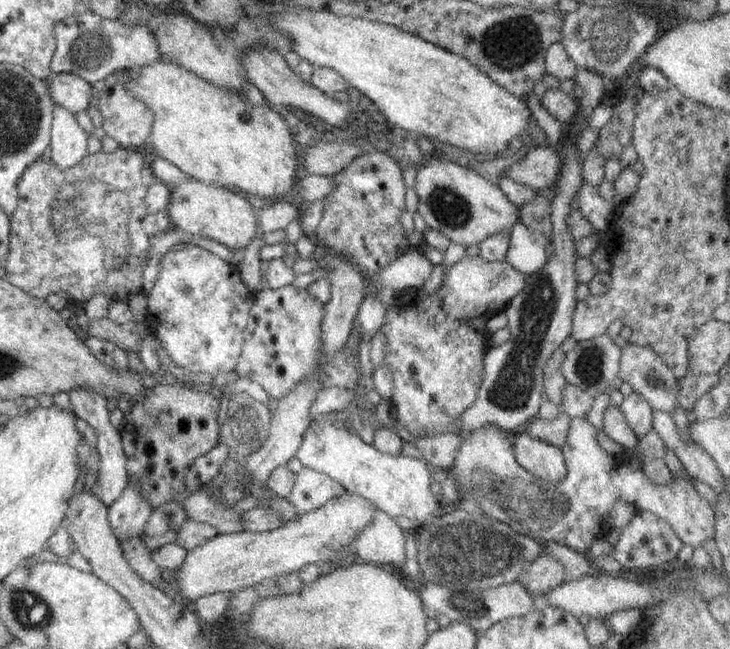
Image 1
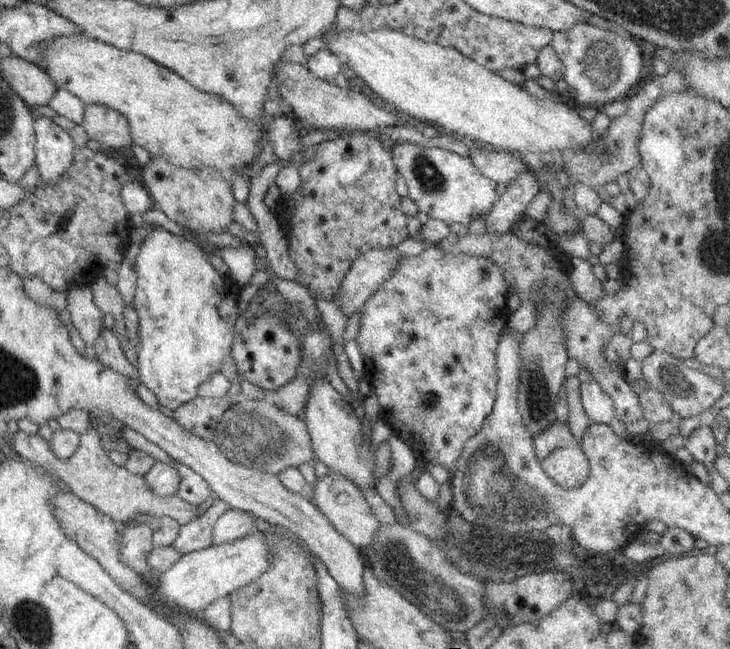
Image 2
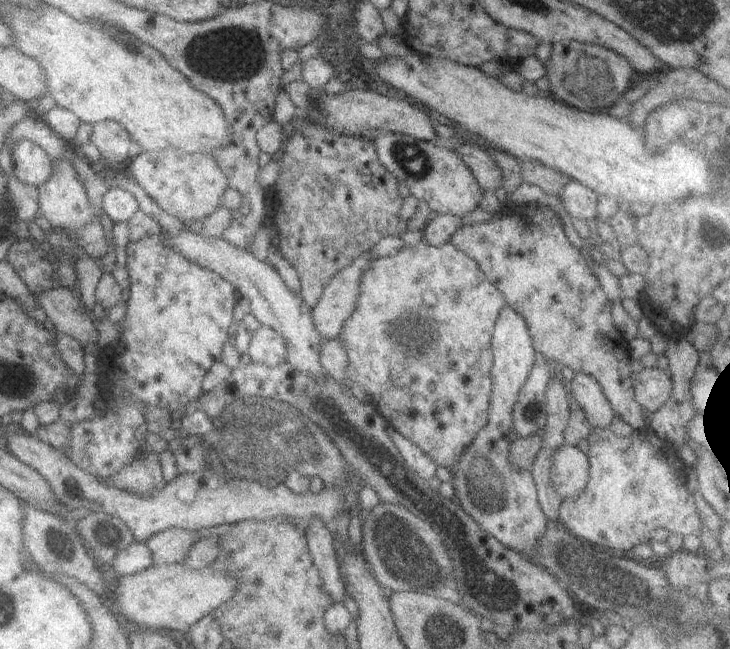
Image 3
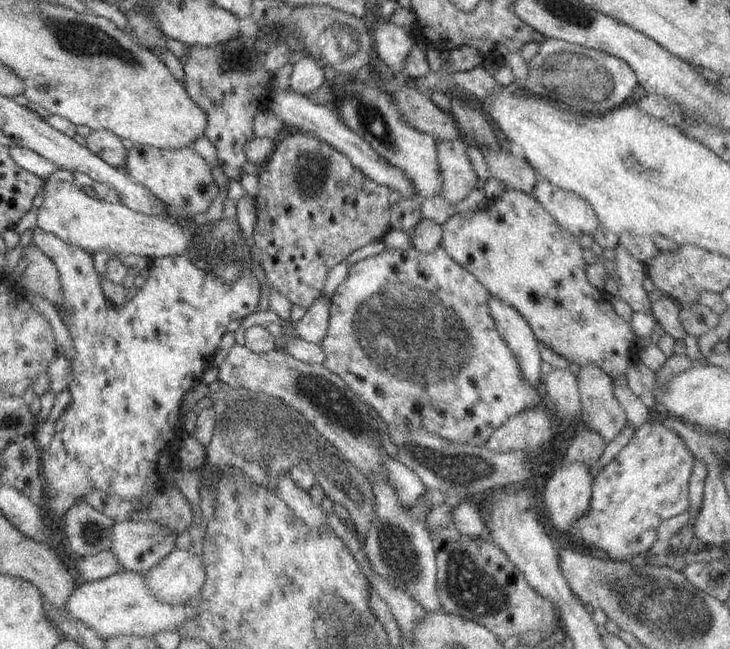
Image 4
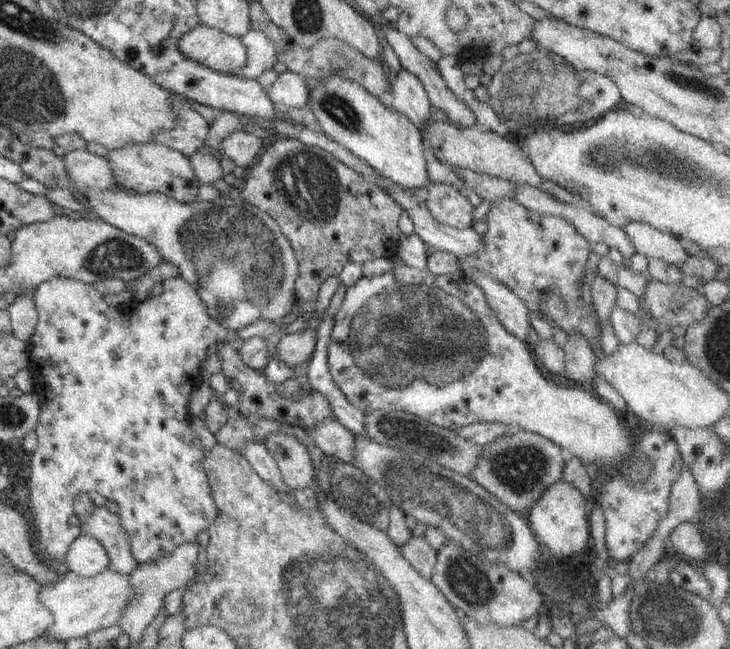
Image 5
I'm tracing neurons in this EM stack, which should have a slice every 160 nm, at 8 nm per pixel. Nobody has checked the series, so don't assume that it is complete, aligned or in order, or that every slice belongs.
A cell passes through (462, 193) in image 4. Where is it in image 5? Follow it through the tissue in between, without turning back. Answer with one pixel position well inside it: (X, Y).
(447, 205)

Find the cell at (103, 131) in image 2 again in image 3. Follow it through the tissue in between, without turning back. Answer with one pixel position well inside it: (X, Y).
(114, 142)

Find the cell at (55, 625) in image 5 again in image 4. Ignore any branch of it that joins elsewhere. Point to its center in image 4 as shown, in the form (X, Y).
(120, 606)

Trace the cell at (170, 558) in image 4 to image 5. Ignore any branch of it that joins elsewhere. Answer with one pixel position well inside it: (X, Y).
(152, 582)

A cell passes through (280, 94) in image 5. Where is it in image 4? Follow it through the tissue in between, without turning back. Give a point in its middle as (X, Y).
(306, 77)

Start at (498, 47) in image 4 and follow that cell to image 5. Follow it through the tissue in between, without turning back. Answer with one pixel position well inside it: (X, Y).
(494, 23)

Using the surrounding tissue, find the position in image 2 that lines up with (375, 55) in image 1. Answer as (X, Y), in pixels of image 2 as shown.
(375, 46)

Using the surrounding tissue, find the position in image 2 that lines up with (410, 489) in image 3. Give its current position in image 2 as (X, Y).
(410, 493)

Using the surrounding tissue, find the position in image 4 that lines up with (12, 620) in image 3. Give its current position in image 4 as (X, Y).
(4, 623)

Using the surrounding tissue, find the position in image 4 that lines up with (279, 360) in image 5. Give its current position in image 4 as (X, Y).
(280, 346)

